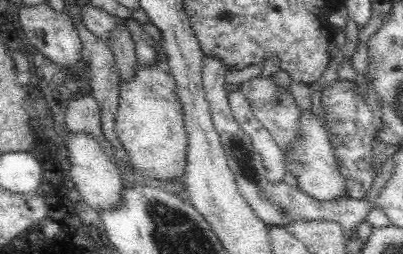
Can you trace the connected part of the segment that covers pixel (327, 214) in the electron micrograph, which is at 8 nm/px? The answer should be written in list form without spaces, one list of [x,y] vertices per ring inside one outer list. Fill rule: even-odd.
[[[203,55],[202,89],[206,94],[206,101],[213,119],[214,127],[219,134],[224,152],[227,155],[227,163],[235,176],[241,197],[249,204],[254,214],[263,222],[282,227],[288,221],[296,220],[326,220],[337,221],[344,232],[350,233],[354,225],[368,214],[375,203],[370,201],[358,201],[356,199],[342,199],[340,203],[321,203],[305,195],[302,190],[291,188],[289,185],[273,185],[267,183],[265,170],[261,163],[260,154],[254,152],[251,140],[244,134],[234,118],[228,99],[228,84],[224,80],[226,66],[218,58]]]

